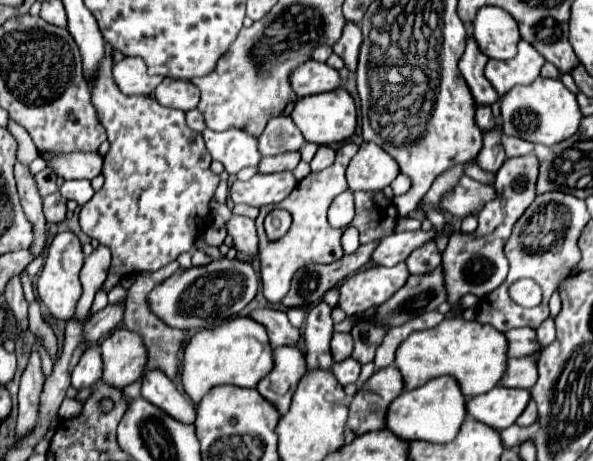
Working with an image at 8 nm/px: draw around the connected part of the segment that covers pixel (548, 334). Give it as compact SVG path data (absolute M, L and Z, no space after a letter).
M548 318L548 320L546 320L546 322L542 322L542 326L536 330L536 340L538 340L540 350L542 350L542 348L546 348L546 346L550 346L550 344L554 342L554 338L556 338L554 320L552 320L552 318Z

